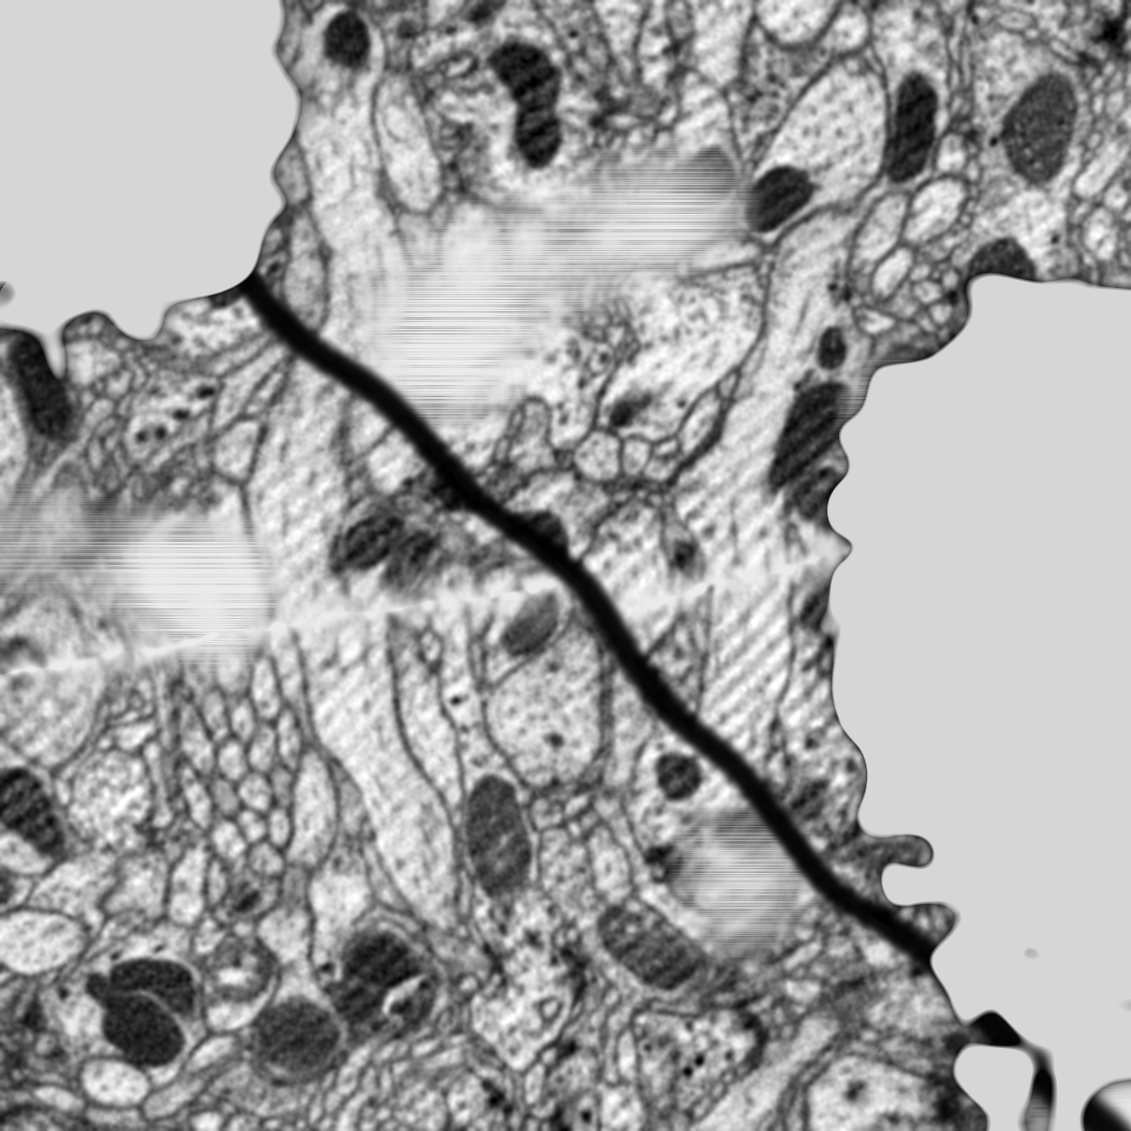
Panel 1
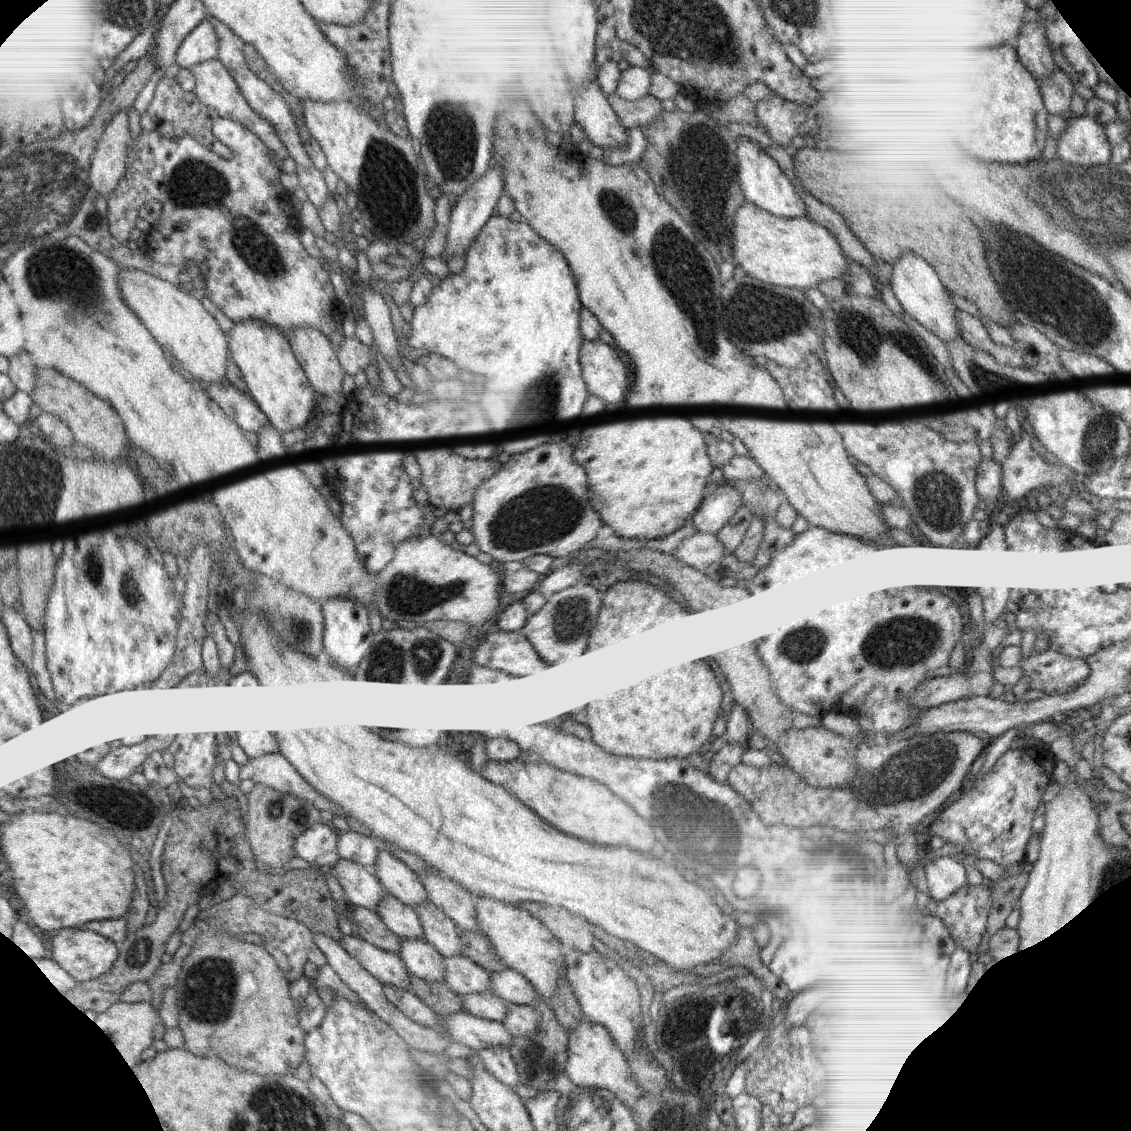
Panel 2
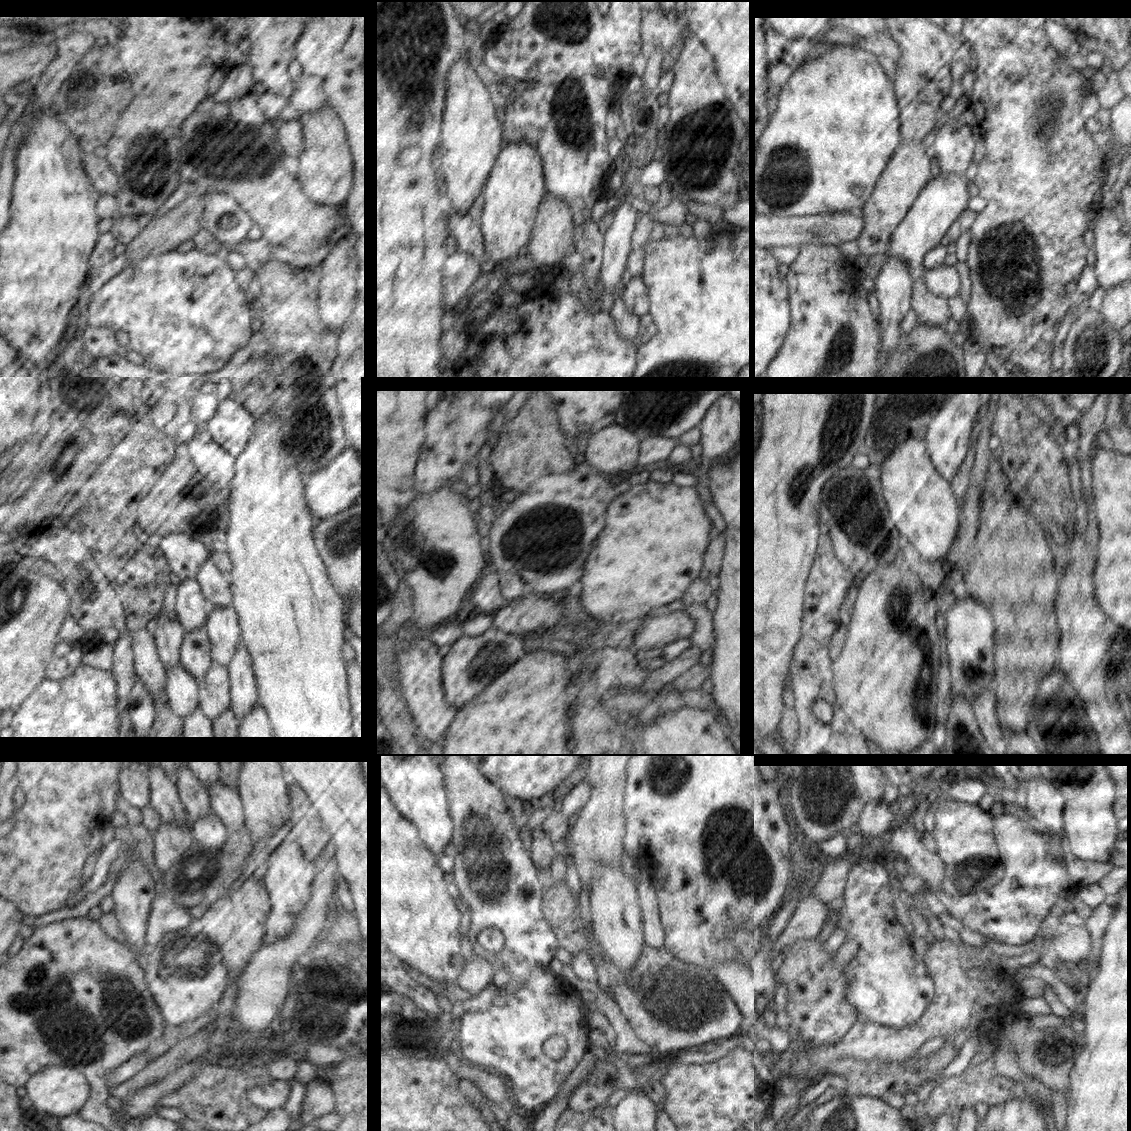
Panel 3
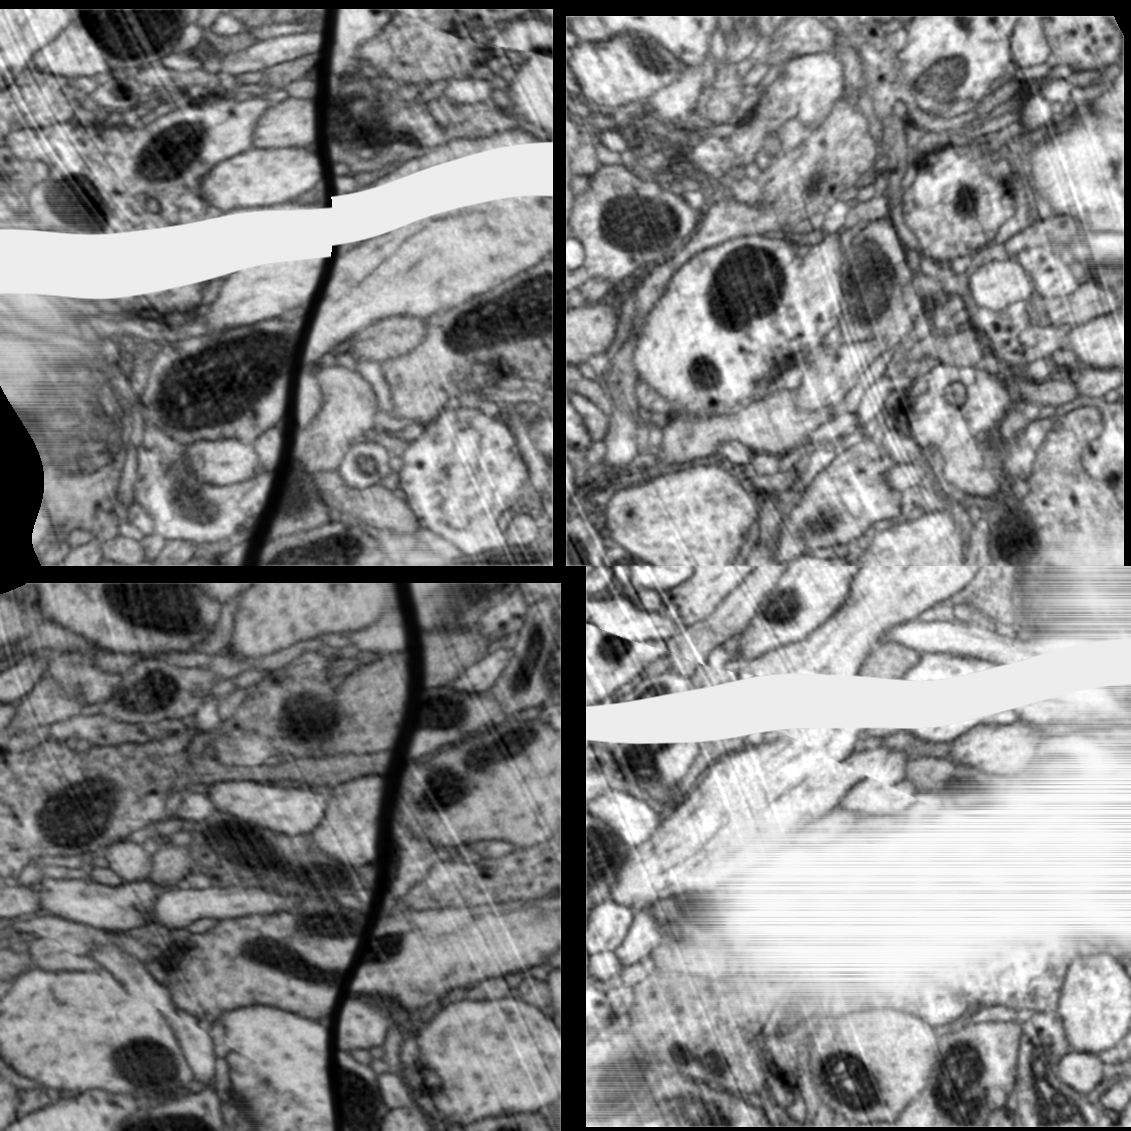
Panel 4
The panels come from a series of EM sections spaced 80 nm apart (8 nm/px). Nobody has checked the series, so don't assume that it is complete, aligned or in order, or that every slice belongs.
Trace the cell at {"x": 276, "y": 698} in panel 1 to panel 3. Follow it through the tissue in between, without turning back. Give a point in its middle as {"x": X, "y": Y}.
{"x": 222, "y": 626}

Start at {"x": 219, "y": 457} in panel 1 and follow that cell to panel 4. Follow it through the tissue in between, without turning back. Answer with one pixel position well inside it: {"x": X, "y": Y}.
{"x": 610, "y": 922}

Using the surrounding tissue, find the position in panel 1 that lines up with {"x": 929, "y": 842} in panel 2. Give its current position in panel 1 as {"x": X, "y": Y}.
{"x": 636, "y": 1028}

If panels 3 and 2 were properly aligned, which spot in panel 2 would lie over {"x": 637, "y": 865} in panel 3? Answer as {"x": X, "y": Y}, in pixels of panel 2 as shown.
{"x": 823, "y": 716}

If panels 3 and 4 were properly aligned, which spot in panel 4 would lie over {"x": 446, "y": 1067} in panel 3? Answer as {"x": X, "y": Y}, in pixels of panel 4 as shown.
{"x": 1025, "y": 497}

